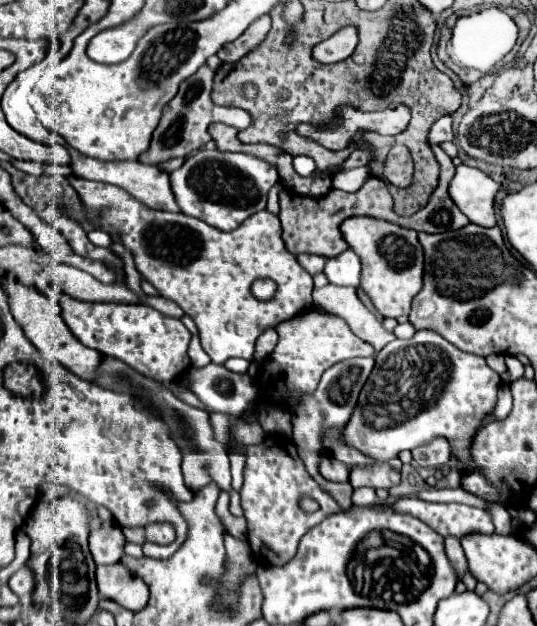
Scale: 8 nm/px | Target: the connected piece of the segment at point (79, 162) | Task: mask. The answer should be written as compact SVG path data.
M69 148L71 154L71 168L75 172L77 178L85 178L85 180L97 180L97 182L105 182L105 184L113 184L123 188L125 192L129 192L135 200L139 200L141 204L145 204L151 210L167 210L167 212L181 212L181 208L175 202L171 184L169 184L169 174L161 172L157 166L147 166L141 162L131 162L131 160L123 160L123 162L101 162L97 158L87 158L83 154L79 154L77 150Z

